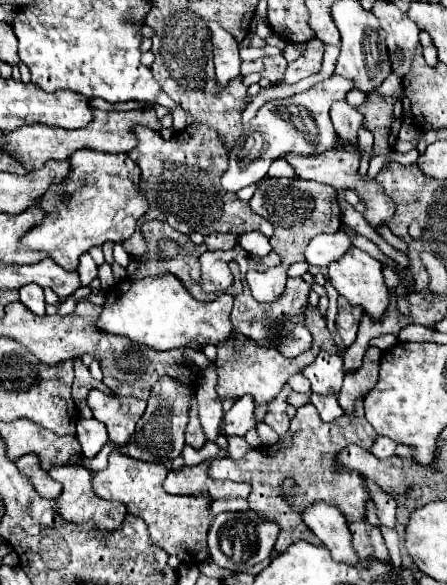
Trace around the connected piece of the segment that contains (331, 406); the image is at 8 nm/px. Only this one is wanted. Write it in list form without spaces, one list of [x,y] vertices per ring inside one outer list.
[[[312,393],[310,401],[314,403],[314,407],[318,409],[318,413],[320,413],[320,417],[322,417],[324,421],[334,421],[334,419],[338,419],[338,417],[344,415],[344,409],[338,405],[336,395],[326,395],[326,397],[324,397],[324,395]]]

